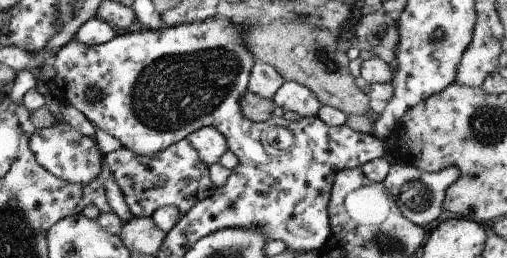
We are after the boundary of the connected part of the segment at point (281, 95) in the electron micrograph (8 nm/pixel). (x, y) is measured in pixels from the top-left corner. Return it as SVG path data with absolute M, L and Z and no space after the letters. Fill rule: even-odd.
M284 81L284 84L276 91L272 101L280 106L283 112L296 112L301 117L314 118L322 106L318 97L307 86L298 81Z

